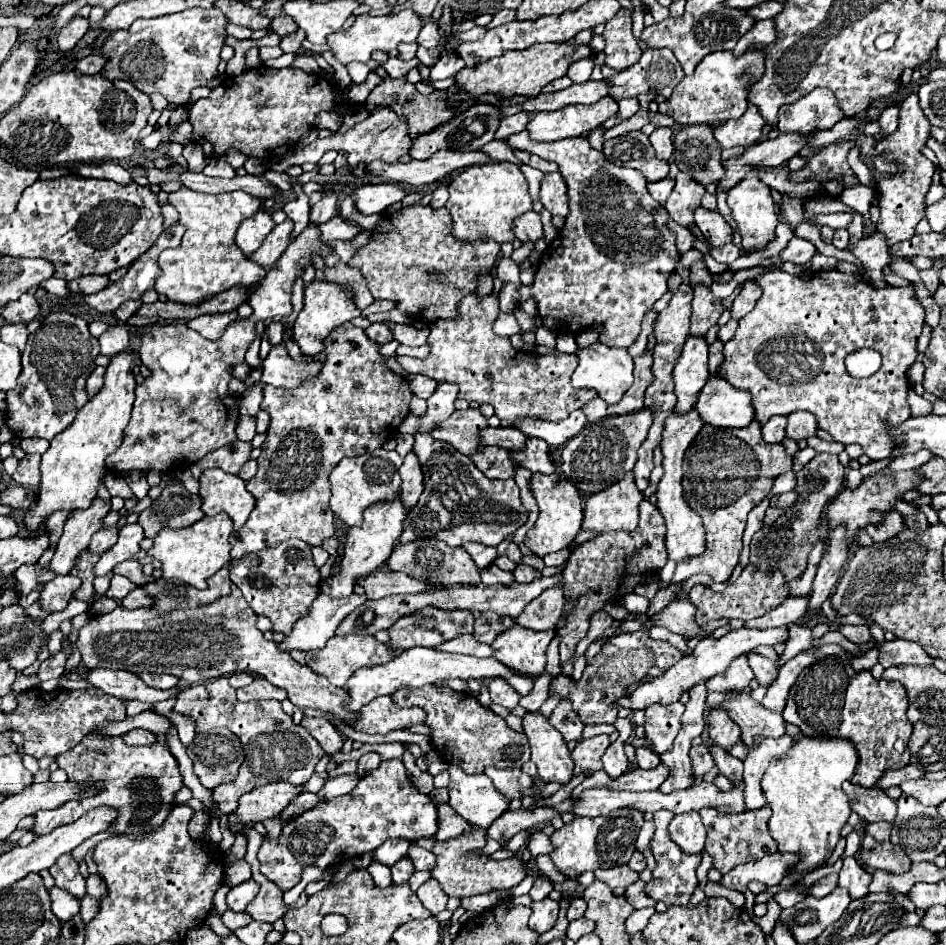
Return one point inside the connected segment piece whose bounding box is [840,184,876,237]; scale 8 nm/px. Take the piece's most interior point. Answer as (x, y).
(858, 198)

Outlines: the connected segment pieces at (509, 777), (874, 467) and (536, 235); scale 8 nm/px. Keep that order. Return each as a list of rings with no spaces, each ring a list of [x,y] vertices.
[[[487,766],[485,768],[485,774],[493,780],[495,788],[501,790],[511,800],[513,798],[519,798],[519,788],[527,788],[527,786],[535,784],[535,780],[529,774],[521,772],[519,768],[501,770],[501,768],[495,768],[495,766]]]
[[[886,458],[883,460],[873,461],[867,465],[861,465],[859,471],[863,474],[863,477],[871,476],[872,474],[877,473],[880,469],[886,468],[893,459]]]
[[[529,210],[529,212],[521,214],[519,218],[515,218],[511,230],[513,230],[515,238],[519,238],[521,242],[527,242],[527,240],[537,242],[543,236],[543,226],[541,226],[539,214],[533,212],[533,210]]]

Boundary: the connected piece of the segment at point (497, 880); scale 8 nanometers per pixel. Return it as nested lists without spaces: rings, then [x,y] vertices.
[[[471,826],[469,834],[435,842],[433,854],[437,858],[437,864],[431,870],[431,876],[441,884],[445,894],[463,898],[469,894],[487,894],[493,890],[507,890],[517,886],[527,876],[527,866],[519,856],[499,862],[489,858],[487,854],[477,854],[477,850],[481,850],[485,844],[487,844],[487,832],[479,826]]]

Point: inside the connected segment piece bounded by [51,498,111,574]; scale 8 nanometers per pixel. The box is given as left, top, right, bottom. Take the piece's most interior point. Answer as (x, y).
(82, 524)

